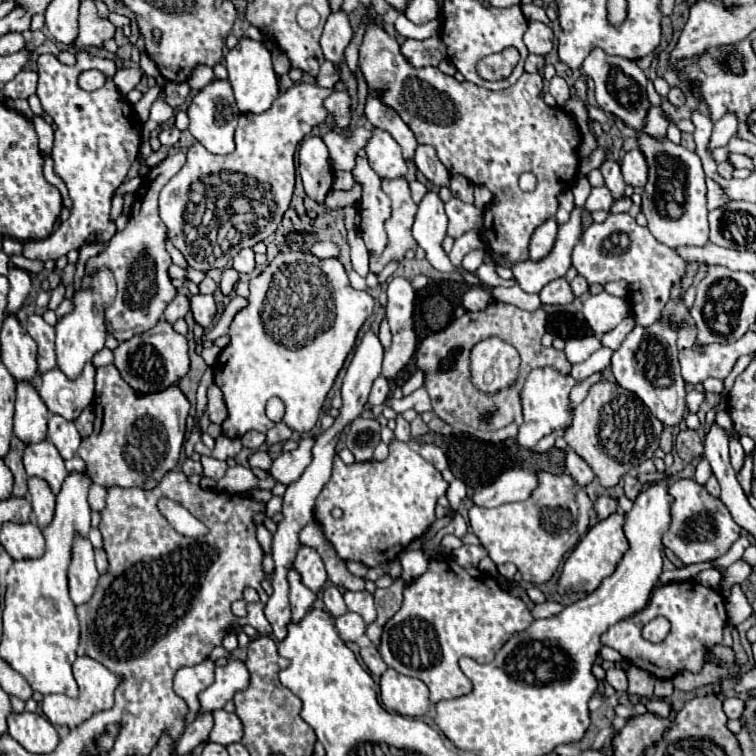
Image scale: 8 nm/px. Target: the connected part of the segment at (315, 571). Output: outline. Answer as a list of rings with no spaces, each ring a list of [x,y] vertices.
[[[308,546],[300,548],[296,562],[294,562],[294,570],[300,574],[302,584],[306,584],[306,588],[310,588],[312,592],[320,592],[328,582],[322,558],[318,556],[316,550]]]

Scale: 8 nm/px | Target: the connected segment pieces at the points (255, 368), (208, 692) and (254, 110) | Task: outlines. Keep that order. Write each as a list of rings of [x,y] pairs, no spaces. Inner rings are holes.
[[[290,244],[288,252],[278,254],[260,276],[250,280],[250,304],[236,314],[228,332],[230,344],[220,352],[214,364],[214,382],[222,390],[228,408],[228,416],[222,422],[222,434],[228,438],[242,438],[250,430],[270,430],[274,422],[266,416],[264,406],[274,396],[286,406],[282,422],[298,434],[310,432],[318,420],[326,394],[334,386],[346,356],[356,344],[362,324],[374,312],[374,298],[350,286],[348,274],[338,258],[320,260],[312,254],[298,252],[298,248],[300,244]]]
[[[228,660],[226,666],[216,666],[214,682],[204,692],[200,692],[200,706],[202,706],[200,712],[224,708],[224,704],[232,700],[236,692],[248,688],[248,682],[250,674],[242,660]]]
[[[242,38],[238,42],[238,46],[232,48],[226,54],[226,68],[228,68],[228,82],[234,90],[236,104],[240,108],[240,112],[244,112],[244,114],[248,114],[248,112],[250,114],[262,114],[278,98],[278,76],[272,68],[270,52],[262,42]]]

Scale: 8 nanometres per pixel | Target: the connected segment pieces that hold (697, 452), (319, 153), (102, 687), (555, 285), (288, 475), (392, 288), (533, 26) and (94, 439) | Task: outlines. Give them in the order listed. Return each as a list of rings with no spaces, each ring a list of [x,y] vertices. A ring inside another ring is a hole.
[[[682,430],[676,438],[676,452],[682,460],[690,462],[702,456],[702,440],[694,430]]]
[[[306,136],[298,148],[298,172],[306,196],[322,204],[332,188],[332,166],[328,148],[318,136]]]
[[[88,656],[76,658],[76,662],[72,664],[72,670],[74,670],[74,678],[76,678],[76,682],[80,686],[80,696],[78,698],[66,698],[62,694],[48,694],[42,700],[44,714],[54,726],[76,728],[78,724],[82,724],[84,720],[94,716],[96,712],[112,708],[114,706],[114,690],[122,682],[122,678],[118,674],[110,672],[106,666],[102,666],[100,662],[96,662],[96,660],[88,658]]]
[[[558,278],[558,280],[552,280],[550,284],[546,284],[540,292],[540,300],[542,304],[570,304],[574,302],[574,294],[572,294],[572,288],[570,288],[570,282],[566,278]]]
[[[304,438],[298,444],[300,444],[298,450],[284,452],[280,458],[274,460],[272,468],[268,470],[276,482],[280,482],[280,484],[292,484],[294,480],[298,480],[298,476],[302,476],[304,468],[310,464],[314,438]]]
[[[392,278],[388,282],[388,304],[386,318],[390,324],[390,332],[400,332],[412,322],[414,314],[414,288],[406,278]]]
[[[530,22],[524,34],[524,42],[532,54],[546,56],[554,48],[554,32],[542,22]]]
[[[110,364],[96,372],[94,402],[94,432],[78,448],[78,456],[86,462],[94,484],[102,488],[154,488],[166,472],[178,466],[190,410],[190,402],[178,386],[170,386],[158,394],[136,396]]]

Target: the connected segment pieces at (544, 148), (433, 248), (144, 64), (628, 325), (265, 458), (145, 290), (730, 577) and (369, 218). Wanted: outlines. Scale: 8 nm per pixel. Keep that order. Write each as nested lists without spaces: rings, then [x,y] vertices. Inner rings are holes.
[[[368,20],[370,28],[364,34],[364,42],[360,46],[360,60],[358,66],[364,74],[364,80],[370,90],[382,92],[380,100],[392,108],[414,132],[420,144],[428,144],[436,150],[438,160],[448,168],[450,174],[460,174],[468,178],[472,184],[486,186],[492,196],[494,204],[490,204],[484,212],[482,222],[482,236],[488,244],[488,250],[492,256],[496,256],[496,264],[512,268],[514,264],[528,258],[528,242],[534,234],[534,230],[554,216],[558,210],[558,192],[564,192],[566,188],[572,188],[578,178],[578,144],[580,144],[580,132],[572,120],[572,116],[562,108],[546,106],[542,100],[542,76],[536,74],[522,74],[518,82],[506,90],[486,90],[470,82],[458,82],[454,76],[442,74],[438,68],[424,66],[414,68],[406,62],[406,58],[400,54],[400,44],[386,34],[376,22]],[[522,172],[532,172],[538,178],[538,186],[534,192],[522,192],[518,188],[518,176]],[[502,188],[512,190],[512,200],[508,200],[502,192]]]
[[[428,192],[424,200],[418,204],[416,222],[412,226],[412,236],[418,242],[418,246],[426,252],[426,260],[440,272],[458,272],[468,284],[480,284],[474,274],[464,270],[462,266],[454,266],[448,260],[448,254],[442,248],[442,242],[446,238],[446,212],[444,204],[438,198],[436,192]]]
[[[146,54],[140,56],[140,72],[142,72],[144,76],[152,76],[152,78],[158,78],[158,76],[160,76],[156,64],[154,64]]]
[[[628,316],[628,318],[624,318],[614,330],[610,330],[610,332],[606,332],[600,340],[602,340],[602,346],[608,346],[608,348],[612,348],[612,350],[618,350],[620,348],[620,344],[622,344],[622,340],[628,336],[628,332],[634,328],[634,318],[632,316]]]
[[[257,451],[249,457],[248,462],[251,468],[264,468],[264,470],[268,470],[270,464],[272,464],[272,458],[270,458],[268,452]]]
[[[176,152],[168,156],[164,162],[160,162],[158,166],[150,168],[140,190],[136,192],[136,200],[132,204],[132,212],[126,228],[112,236],[104,252],[100,252],[98,256],[92,256],[86,262],[88,270],[106,268],[116,278],[118,292],[114,302],[106,306],[104,320],[106,320],[106,326],[110,328],[110,334],[114,334],[118,342],[124,342],[136,334],[142,334],[154,328],[154,324],[162,318],[162,312],[166,310],[166,306],[176,296],[176,288],[172,286],[168,276],[168,266],[172,264],[172,258],[164,248],[166,226],[158,216],[158,194],[168,184],[168,180],[184,166],[184,162],[186,162],[184,152]]]
[[[738,560],[738,562],[734,562],[732,566],[728,566],[726,578],[720,582],[720,592],[722,592],[722,596],[730,596],[730,588],[732,588],[734,584],[742,584],[742,582],[750,576],[750,572],[752,572],[752,566],[750,566],[748,562],[744,562],[744,560]]]
[[[366,158],[356,160],[356,168],[352,170],[354,180],[362,182],[362,200],[360,200],[360,232],[362,240],[370,254],[382,254],[388,236],[384,230],[384,222],[390,218],[390,198],[380,188],[380,176],[370,168]]]

